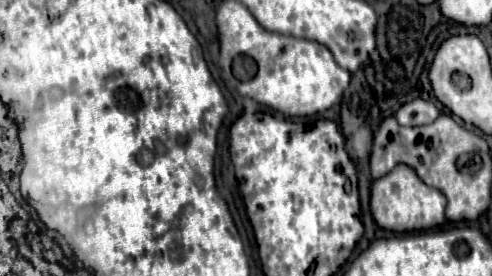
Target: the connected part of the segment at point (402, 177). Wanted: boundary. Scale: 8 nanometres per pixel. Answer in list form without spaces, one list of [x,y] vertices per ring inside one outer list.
[[[396,166],[386,176],[374,180],[370,190],[370,210],[374,222],[392,232],[416,232],[442,226],[446,222],[444,208],[446,198],[438,190],[426,186],[410,166]]]

